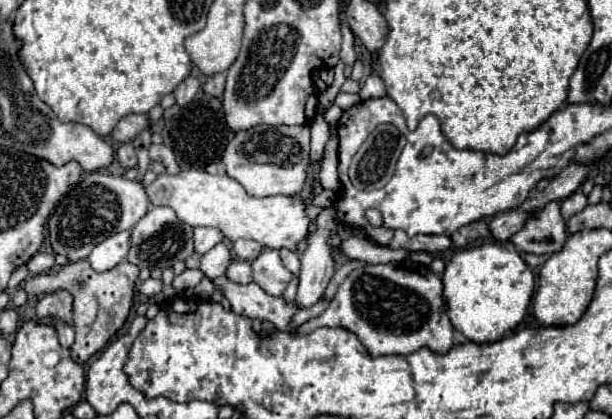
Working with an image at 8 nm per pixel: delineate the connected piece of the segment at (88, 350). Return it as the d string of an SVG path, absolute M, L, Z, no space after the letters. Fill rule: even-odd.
M81 259L77 263L69 263L61 267L59 273L43 273L35 275L35 293L51 293L57 289L67 289L75 301L73 301L73 315L75 315L75 343L71 345L71 357L77 363L85 363L89 357L93 357L97 351L105 347L105 343L123 327L131 303L133 303L133 285L139 277L139 267L121 261L117 267L97 273L91 269L87 259Z

